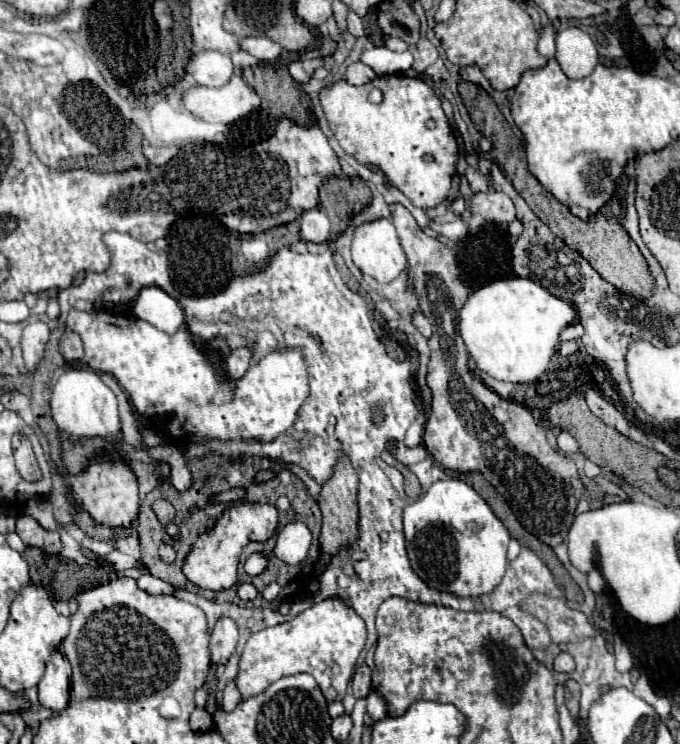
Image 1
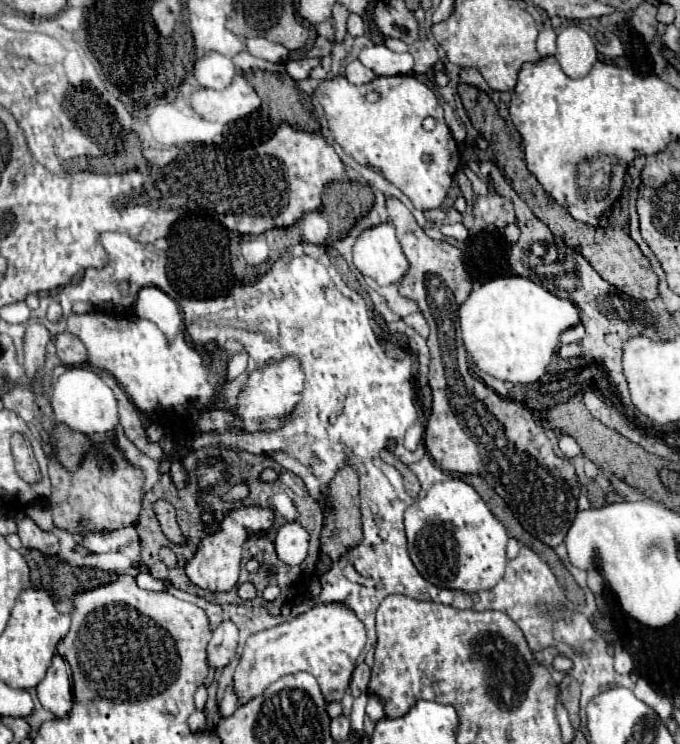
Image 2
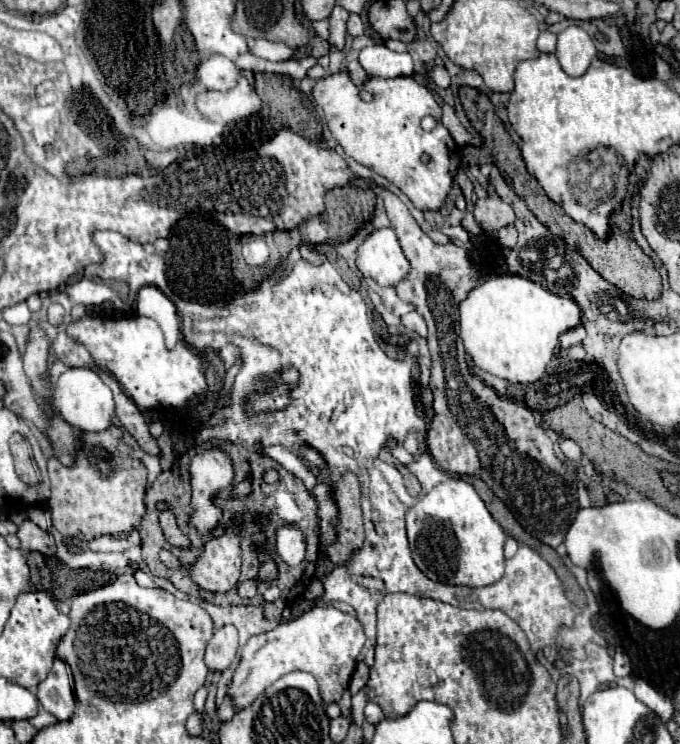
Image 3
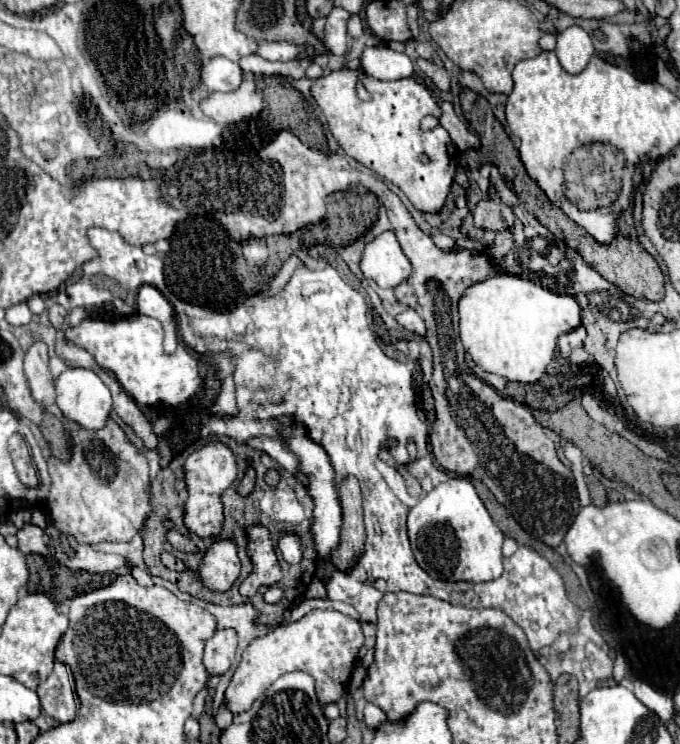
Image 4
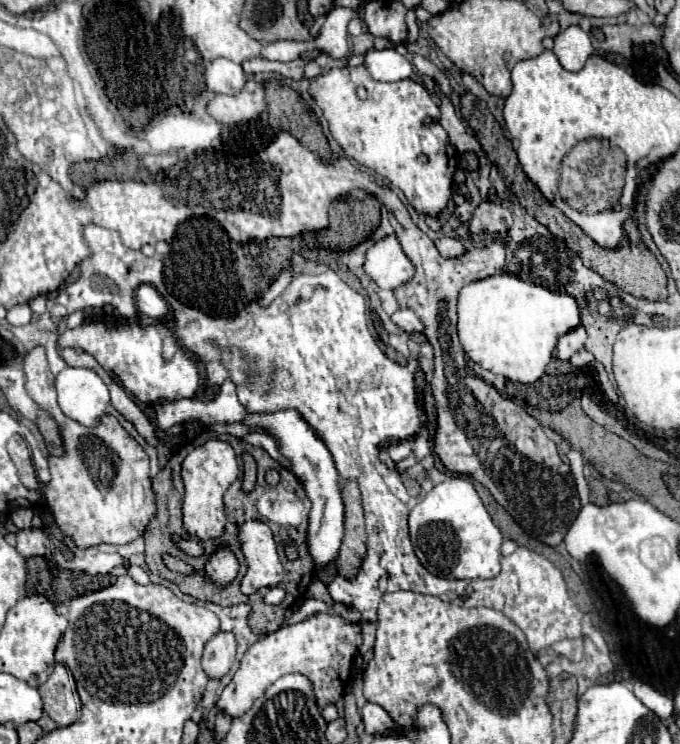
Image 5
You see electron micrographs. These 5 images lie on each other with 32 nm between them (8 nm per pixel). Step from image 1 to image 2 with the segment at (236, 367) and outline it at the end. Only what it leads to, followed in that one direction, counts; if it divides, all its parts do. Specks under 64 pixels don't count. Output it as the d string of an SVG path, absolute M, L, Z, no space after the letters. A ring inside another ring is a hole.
M240 352L240 354L232 356L232 360L228 362L226 382L232 382L232 380L234 380L238 374L242 374L242 372L244 372L244 368L246 368L246 360L248 360L248 356L246 356L244 352Z

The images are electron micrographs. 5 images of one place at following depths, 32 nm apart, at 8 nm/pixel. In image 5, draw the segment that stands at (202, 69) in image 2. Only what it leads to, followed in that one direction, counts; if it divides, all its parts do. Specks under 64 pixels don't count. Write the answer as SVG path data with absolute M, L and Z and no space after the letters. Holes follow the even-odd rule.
M218 58L206 66L204 80L210 92L214 94L238 94L242 86L248 82L248 74L240 64Z

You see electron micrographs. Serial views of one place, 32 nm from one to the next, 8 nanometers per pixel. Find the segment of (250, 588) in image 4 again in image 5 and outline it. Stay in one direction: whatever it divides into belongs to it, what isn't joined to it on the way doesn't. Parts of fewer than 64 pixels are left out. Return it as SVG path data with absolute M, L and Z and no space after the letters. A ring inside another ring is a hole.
M248 520L238 526L238 540L248 564L242 578L242 594L250 596L260 588L278 586L284 578L284 568L278 558L276 542L268 524L260 520Z

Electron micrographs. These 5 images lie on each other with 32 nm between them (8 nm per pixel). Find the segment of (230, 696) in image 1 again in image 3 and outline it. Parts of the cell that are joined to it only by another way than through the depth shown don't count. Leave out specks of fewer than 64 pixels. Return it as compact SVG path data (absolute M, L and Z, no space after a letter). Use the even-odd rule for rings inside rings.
M226 696L224 702L218 706L218 720L220 720L220 724L226 724L226 722L232 720L232 716L234 716L232 700L230 700L230 696Z

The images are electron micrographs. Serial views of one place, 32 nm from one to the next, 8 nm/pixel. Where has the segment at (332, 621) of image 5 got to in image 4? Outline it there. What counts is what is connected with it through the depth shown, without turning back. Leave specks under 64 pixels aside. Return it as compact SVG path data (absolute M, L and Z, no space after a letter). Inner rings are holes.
M314 610L298 622L280 624L268 634L256 638L244 650L242 660L232 676L232 682L224 692L224 706L232 714L246 712L254 704L254 700L258 700L264 694L264 690L270 684L274 684L282 674L294 670L306 672L314 678L316 694L322 706L338 702L348 688L354 670L354 660L362 644L364 644L364 634L360 624L344 614L338 614L336 610Z

